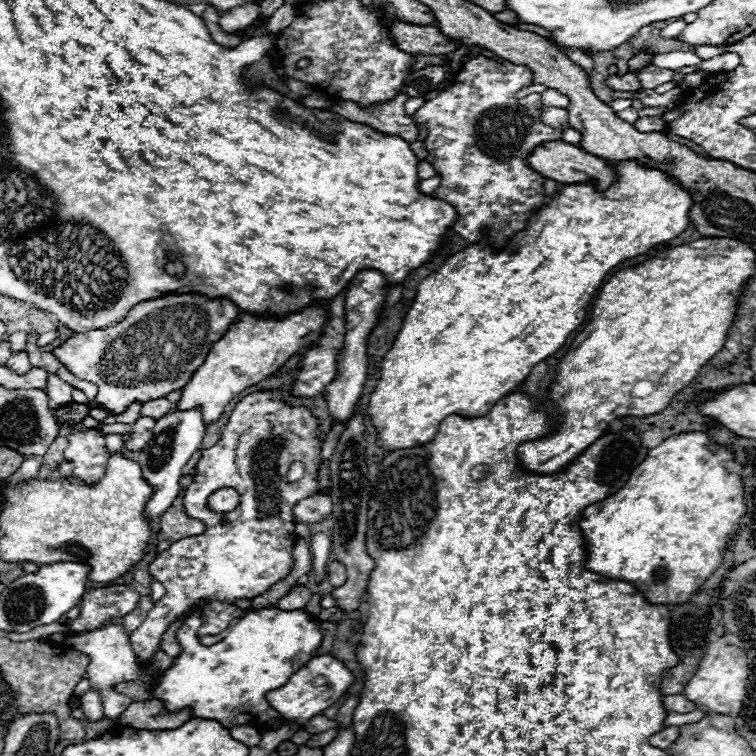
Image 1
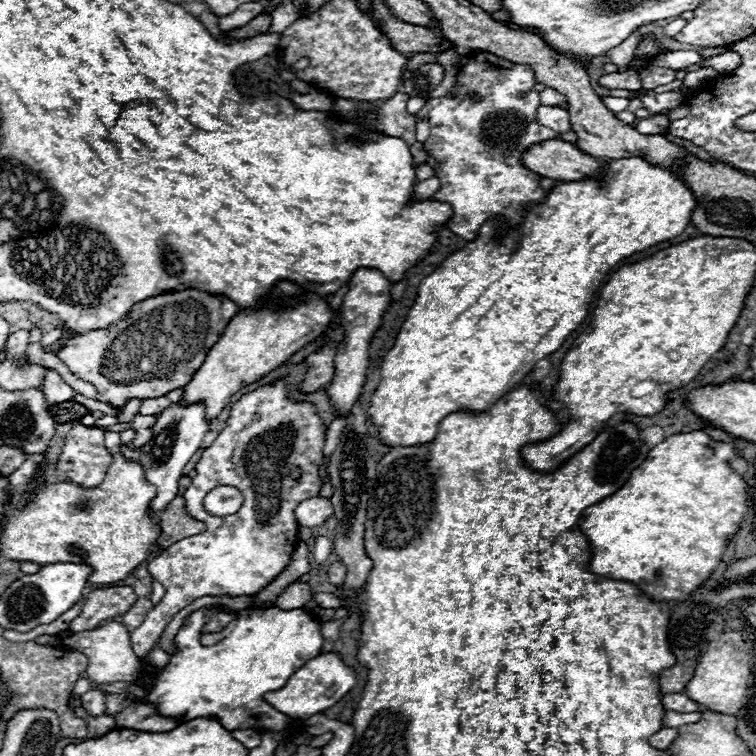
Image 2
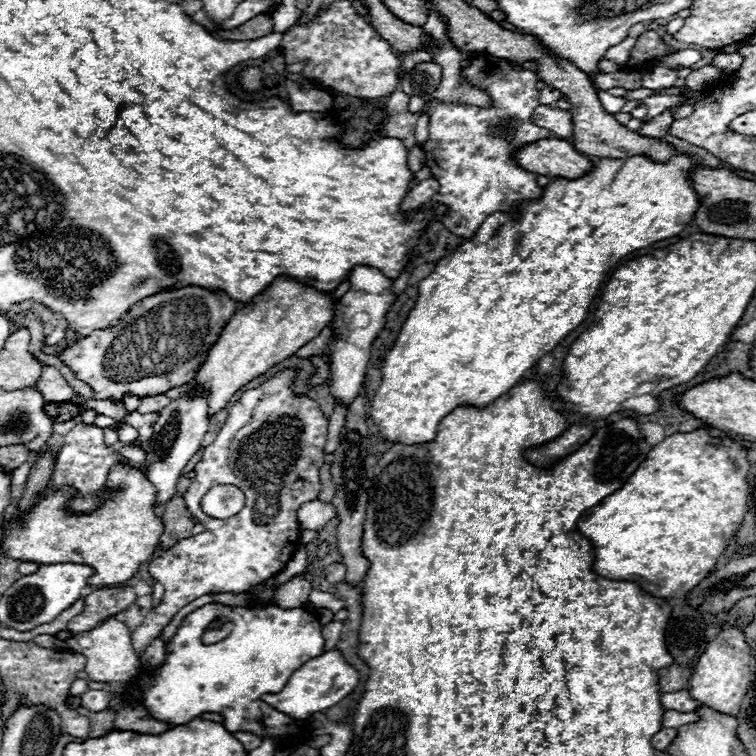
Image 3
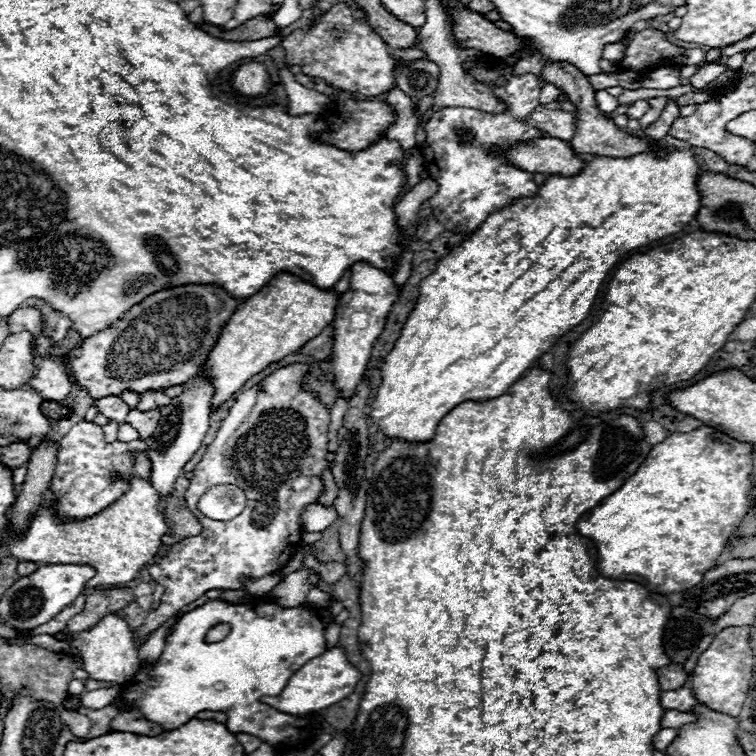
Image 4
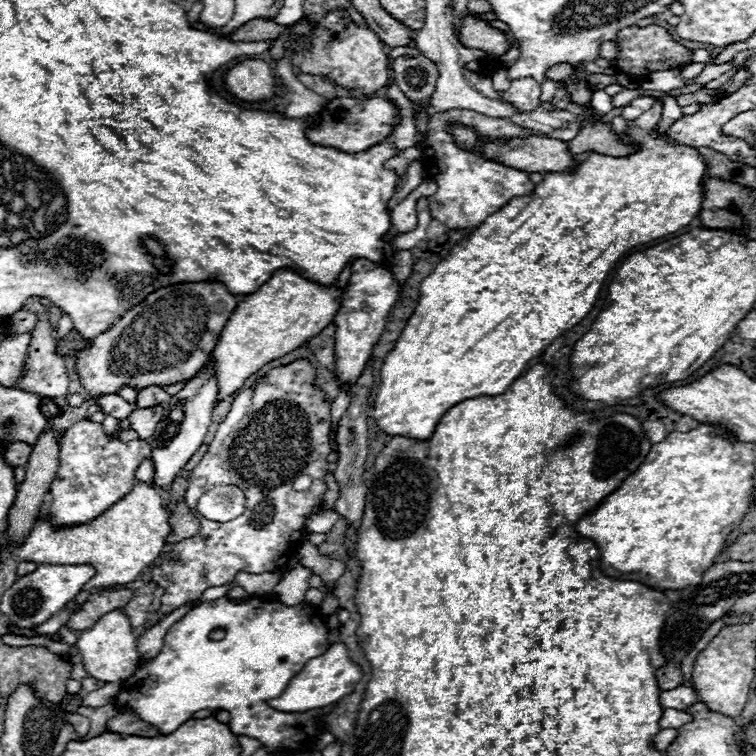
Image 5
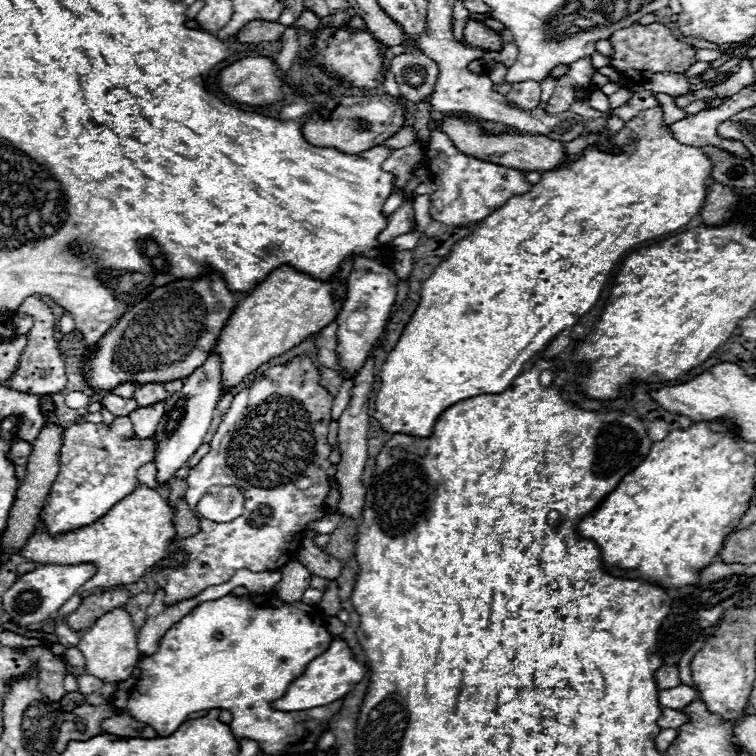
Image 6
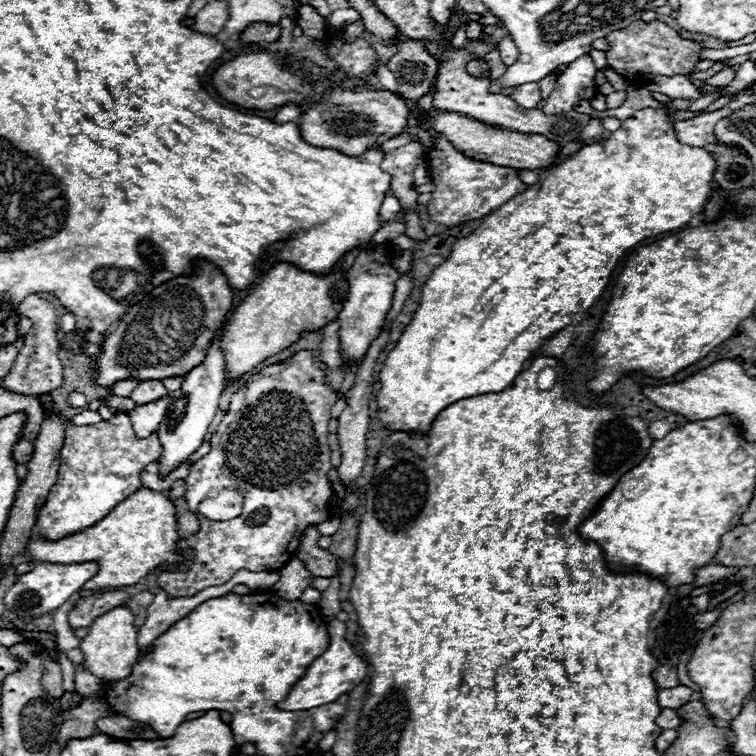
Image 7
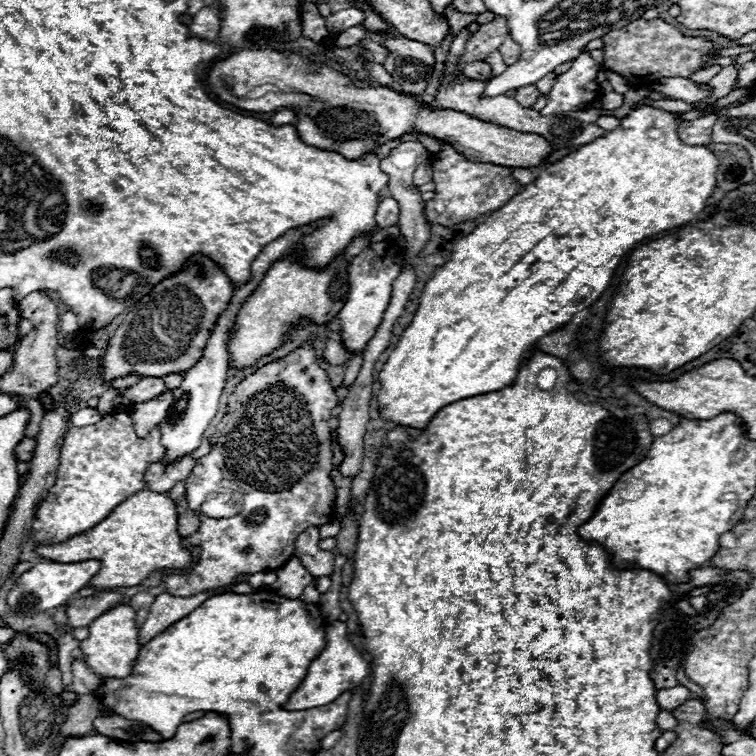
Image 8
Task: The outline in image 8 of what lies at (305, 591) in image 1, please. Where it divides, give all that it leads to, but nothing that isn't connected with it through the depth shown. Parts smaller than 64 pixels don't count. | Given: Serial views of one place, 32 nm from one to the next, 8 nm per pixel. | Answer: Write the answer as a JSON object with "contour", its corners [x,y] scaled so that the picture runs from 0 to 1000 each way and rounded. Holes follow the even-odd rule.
{"contour":[[[386,735],[370,754],[365,754],[365,762],[368,765],[360,778],[365,780],[365,786],[378,791],[397,791],[399,780],[415,767],[415,762],[399,749],[392,735]]]}

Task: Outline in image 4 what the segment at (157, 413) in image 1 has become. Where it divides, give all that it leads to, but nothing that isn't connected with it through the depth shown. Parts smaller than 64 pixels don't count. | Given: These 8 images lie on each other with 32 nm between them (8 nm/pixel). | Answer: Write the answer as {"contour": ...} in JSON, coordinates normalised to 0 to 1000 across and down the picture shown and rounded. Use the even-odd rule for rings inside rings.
{"contour":[[[196,516],[190,521],[185,521],[185,532],[183,540],[185,542],[204,542],[204,540],[214,540],[225,532],[225,526],[214,519],[214,516]]]}

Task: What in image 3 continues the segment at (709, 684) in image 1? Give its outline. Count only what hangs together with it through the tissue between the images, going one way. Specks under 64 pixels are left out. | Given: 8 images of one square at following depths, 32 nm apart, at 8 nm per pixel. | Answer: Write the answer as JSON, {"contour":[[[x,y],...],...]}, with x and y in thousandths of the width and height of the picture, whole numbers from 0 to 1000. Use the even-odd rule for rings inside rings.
{"contour":[[[960,831],[955,833],[934,857],[934,862],[923,870],[923,878],[915,889],[910,913],[915,915],[915,923],[921,923],[929,934],[937,934],[947,942],[976,947],[981,926],[989,915],[989,899],[992,899],[992,860],[984,844],[981,831]]]}

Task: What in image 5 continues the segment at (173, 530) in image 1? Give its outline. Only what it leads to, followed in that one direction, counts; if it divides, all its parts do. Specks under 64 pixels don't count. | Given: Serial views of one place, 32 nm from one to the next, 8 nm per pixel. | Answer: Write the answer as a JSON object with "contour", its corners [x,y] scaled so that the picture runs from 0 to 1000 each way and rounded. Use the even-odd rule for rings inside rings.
{"contour":[[[233,632],[233,638],[228,638],[228,643],[225,643],[225,659],[222,659],[220,669],[225,675],[225,693],[230,701],[230,709],[222,712],[222,717],[228,717],[228,720],[233,720],[243,712],[251,712],[265,701],[262,685],[254,680],[254,675],[243,664],[246,646],[249,646],[246,632]]]}

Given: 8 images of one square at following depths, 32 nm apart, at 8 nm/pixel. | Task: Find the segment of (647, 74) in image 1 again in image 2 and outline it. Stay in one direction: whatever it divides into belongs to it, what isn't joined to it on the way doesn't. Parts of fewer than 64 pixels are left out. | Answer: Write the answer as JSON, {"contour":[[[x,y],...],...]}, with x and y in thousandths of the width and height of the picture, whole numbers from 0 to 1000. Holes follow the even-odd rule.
{"contour":[[[854,87],[847,95],[847,103],[849,103],[849,116],[854,119],[865,119],[870,114],[881,114],[886,108],[894,106],[894,95],[892,93],[884,93],[884,90],[870,90],[870,87]]]}

